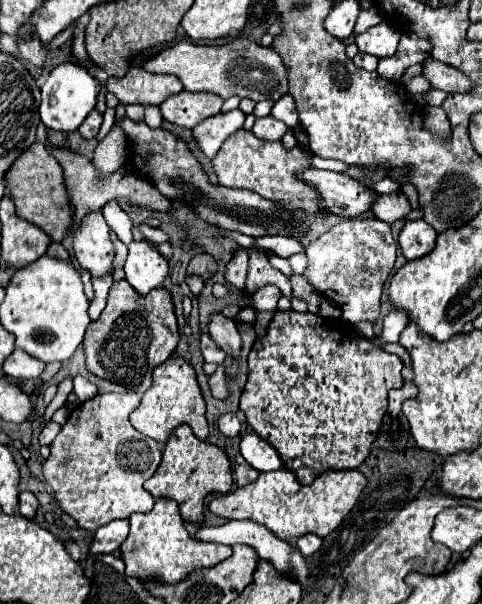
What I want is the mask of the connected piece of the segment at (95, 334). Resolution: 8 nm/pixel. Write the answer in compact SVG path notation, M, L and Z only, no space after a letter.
M119 281L119 285L111 287L109 297L107 297L107 307L103 309L101 317L89 325L85 333L85 355L87 355L87 369L95 373L101 379L125 385L129 391L135 393L145 393L151 387L151 373L157 365L165 363L173 353L179 343L179 329L177 329L177 319L175 319L175 309L171 303L171 295L167 289L153 289L149 297L137 297L133 293L133 287L127 281Z

